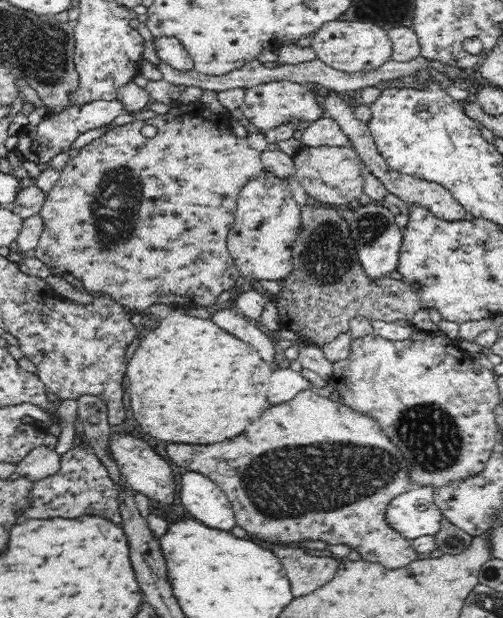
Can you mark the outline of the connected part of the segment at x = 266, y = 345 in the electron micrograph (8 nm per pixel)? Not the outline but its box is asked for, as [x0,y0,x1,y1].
[210,308,275,363]

